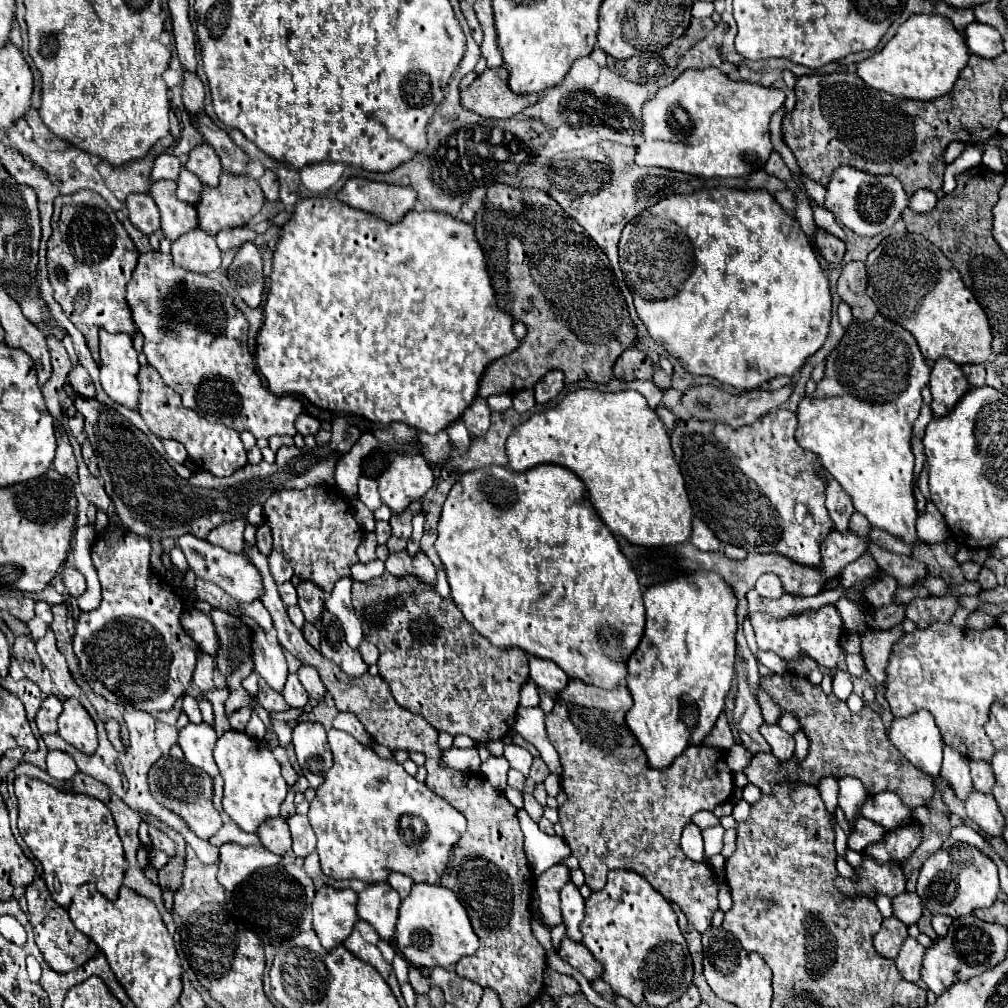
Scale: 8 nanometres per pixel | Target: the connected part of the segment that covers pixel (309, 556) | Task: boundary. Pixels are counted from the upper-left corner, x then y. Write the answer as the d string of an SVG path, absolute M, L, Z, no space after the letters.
M310 486L304 490L282 490L264 502L266 524L272 528L274 550L282 552L292 564L294 574L302 580L312 580L326 594L334 584L350 576L350 568L358 562L356 548L364 536L362 526L352 516L352 506L342 494L334 494L324 486Z

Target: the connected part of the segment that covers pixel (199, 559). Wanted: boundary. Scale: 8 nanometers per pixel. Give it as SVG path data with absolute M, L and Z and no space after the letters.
M192 534L180 536L178 538L178 546L186 554L188 566L194 570L194 574L198 578L206 578L206 580L218 584L236 602L254 602L254 600L260 600L262 598L262 576L260 576L258 568L254 568L254 564L250 564L250 558L248 556L224 552L224 548L212 546L206 540L200 540L200 538L192 536Z

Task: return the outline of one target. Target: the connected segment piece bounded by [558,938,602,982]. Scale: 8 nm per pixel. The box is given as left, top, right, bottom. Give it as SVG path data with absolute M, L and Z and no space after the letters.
M564 938L562 946L558 950L558 956L564 958L576 970L580 970L590 982L600 980L600 976L602 976L602 964L598 964L594 960L594 956L590 956L590 950L584 944L576 944L574 940Z

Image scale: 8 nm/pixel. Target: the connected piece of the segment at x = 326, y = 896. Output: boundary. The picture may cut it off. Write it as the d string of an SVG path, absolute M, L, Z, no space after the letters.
M324 884L316 892L312 902L314 932L326 950L332 950L350 936L354 922L358 920L356 900L356 892L350 888L336 890Z

